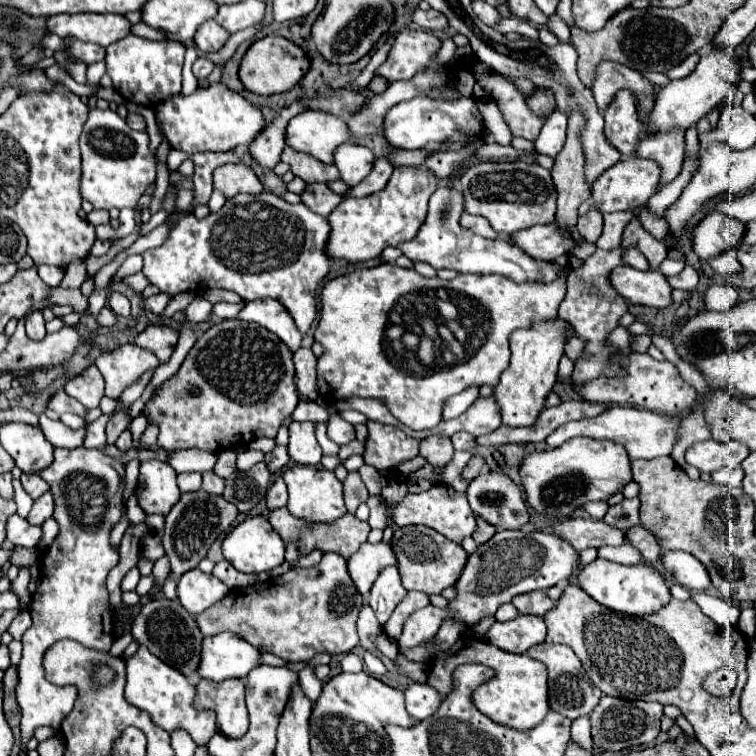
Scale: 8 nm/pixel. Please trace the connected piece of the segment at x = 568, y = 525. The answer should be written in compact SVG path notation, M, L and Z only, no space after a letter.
M567 518L553 526L553 534L565 538L577 550L585 550L589 546L621 546L627 544L625 530L609 526L603 520L593 518Z

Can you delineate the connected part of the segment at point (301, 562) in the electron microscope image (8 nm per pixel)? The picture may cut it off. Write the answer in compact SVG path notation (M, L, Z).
M313 550L311 554L307 554L307 556L301 556L299 560L295 560L293 564L291 564L291 568L301 568L301 566L317 566L319 564L319 560L321 560L321 552L319 550Z

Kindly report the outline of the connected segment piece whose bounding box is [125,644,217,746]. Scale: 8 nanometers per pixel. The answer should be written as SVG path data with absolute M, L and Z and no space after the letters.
M139 644L139 650L127 660L127 684L125 684L125 700L139 710L147 710L151 718L161 726L163 730L171 732L175 728L185 728L195 744L207 746L209 738L217 732L215 724L215 712L199 712L191 706L195 696L195 686L179 674L175 668L161 662L157 656L153 656L147 646Z

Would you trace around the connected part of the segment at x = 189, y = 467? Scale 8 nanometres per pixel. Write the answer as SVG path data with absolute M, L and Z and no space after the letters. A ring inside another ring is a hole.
M196 448L167 452L167 464L175 472L213 470L215 462L217 462L217 452L202 451Z

